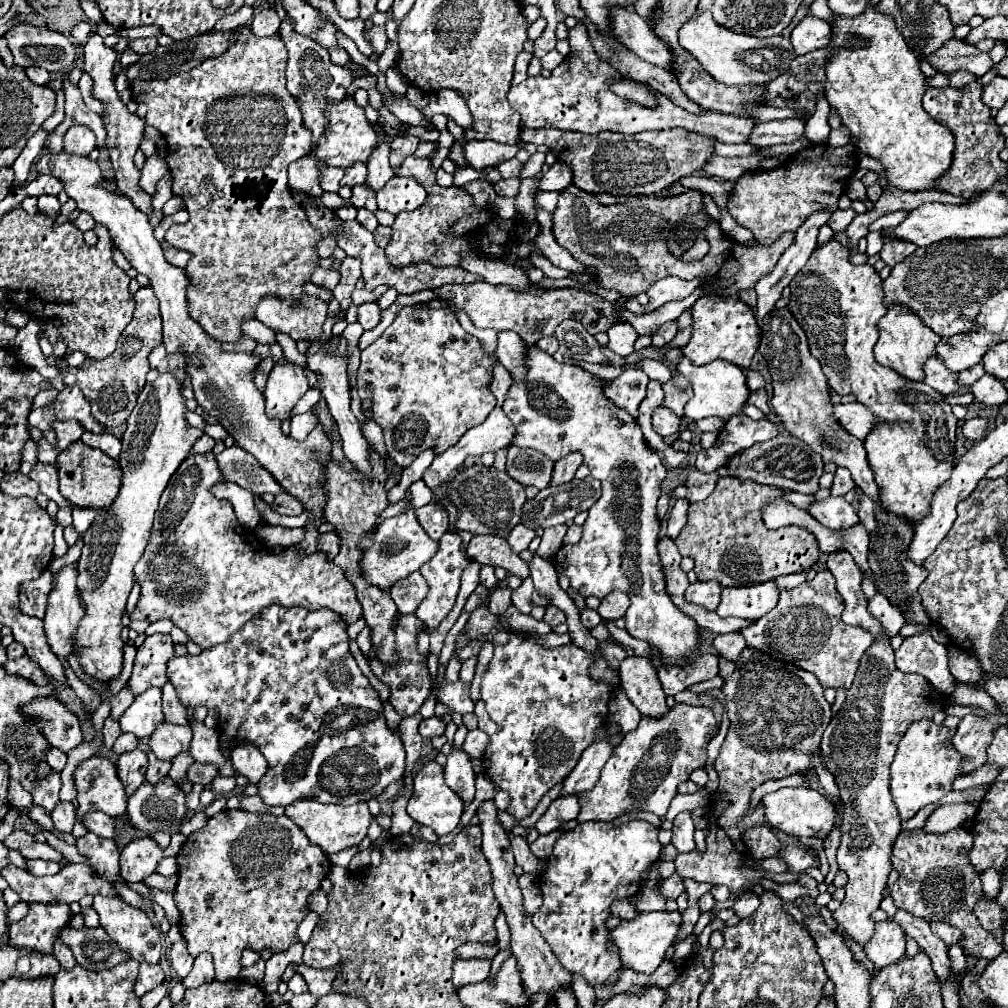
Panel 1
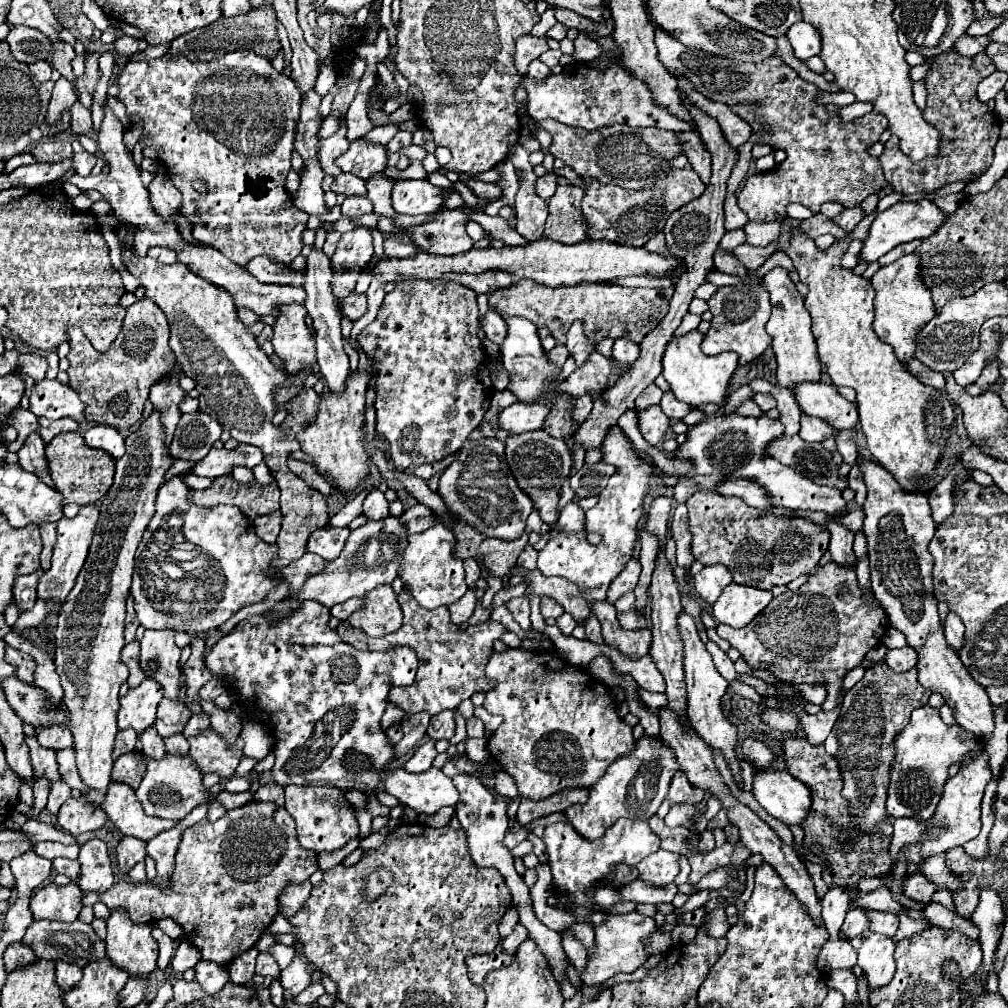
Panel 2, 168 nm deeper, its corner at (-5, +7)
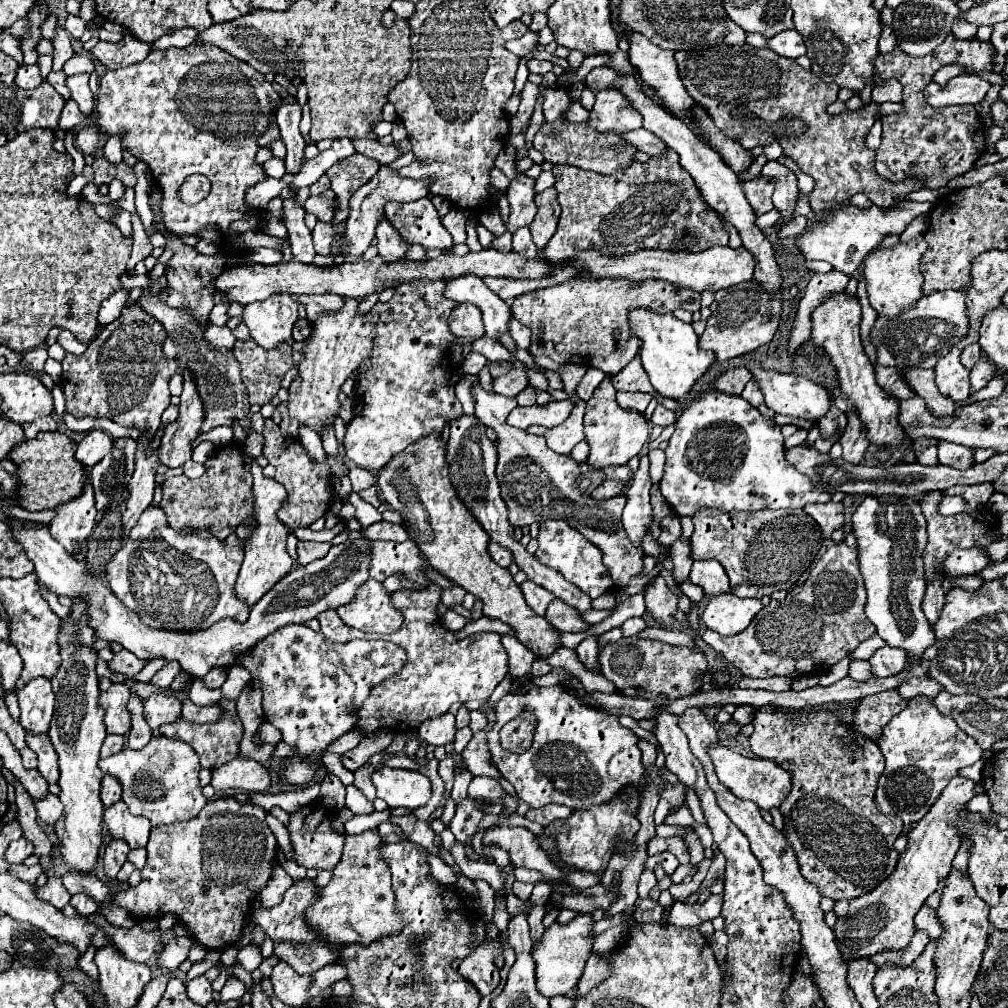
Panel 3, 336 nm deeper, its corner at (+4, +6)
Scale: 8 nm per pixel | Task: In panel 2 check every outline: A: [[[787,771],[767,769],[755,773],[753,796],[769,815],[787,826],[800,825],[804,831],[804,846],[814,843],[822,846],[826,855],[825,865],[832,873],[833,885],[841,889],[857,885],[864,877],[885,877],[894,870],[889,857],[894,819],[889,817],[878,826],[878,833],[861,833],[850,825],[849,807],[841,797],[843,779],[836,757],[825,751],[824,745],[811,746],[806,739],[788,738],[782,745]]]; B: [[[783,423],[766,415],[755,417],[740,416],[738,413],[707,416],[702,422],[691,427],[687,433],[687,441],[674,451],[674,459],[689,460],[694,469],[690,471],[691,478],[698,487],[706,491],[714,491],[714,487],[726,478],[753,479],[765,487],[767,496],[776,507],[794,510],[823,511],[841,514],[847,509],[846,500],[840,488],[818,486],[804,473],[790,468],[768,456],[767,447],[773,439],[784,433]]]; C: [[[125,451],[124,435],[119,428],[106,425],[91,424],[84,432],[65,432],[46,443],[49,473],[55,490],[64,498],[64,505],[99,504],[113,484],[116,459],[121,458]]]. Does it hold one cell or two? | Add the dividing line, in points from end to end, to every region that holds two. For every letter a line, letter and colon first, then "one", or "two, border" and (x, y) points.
A: two, border (787, 771), (800, 779), (811, 790), (810, 808), (806, 818), (800, 825)
B: one
C: two, border (83, 432), (83, 440), (88, 445), (106, 451), (115, 459)

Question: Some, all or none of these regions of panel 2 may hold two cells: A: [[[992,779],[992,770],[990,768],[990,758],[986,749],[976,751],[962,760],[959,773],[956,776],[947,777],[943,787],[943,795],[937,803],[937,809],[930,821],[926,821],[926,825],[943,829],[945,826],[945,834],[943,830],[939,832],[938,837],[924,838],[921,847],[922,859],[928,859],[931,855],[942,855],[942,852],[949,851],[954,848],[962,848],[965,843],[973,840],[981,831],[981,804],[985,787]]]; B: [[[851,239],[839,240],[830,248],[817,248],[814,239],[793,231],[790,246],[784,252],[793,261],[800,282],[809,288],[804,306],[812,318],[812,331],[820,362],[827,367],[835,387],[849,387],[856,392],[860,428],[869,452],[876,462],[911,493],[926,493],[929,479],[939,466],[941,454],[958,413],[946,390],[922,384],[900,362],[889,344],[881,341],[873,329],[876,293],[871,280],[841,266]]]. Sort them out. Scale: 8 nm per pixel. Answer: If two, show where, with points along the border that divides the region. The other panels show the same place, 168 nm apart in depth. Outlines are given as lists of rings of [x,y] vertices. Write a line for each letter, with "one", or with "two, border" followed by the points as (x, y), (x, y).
A: one
B: one

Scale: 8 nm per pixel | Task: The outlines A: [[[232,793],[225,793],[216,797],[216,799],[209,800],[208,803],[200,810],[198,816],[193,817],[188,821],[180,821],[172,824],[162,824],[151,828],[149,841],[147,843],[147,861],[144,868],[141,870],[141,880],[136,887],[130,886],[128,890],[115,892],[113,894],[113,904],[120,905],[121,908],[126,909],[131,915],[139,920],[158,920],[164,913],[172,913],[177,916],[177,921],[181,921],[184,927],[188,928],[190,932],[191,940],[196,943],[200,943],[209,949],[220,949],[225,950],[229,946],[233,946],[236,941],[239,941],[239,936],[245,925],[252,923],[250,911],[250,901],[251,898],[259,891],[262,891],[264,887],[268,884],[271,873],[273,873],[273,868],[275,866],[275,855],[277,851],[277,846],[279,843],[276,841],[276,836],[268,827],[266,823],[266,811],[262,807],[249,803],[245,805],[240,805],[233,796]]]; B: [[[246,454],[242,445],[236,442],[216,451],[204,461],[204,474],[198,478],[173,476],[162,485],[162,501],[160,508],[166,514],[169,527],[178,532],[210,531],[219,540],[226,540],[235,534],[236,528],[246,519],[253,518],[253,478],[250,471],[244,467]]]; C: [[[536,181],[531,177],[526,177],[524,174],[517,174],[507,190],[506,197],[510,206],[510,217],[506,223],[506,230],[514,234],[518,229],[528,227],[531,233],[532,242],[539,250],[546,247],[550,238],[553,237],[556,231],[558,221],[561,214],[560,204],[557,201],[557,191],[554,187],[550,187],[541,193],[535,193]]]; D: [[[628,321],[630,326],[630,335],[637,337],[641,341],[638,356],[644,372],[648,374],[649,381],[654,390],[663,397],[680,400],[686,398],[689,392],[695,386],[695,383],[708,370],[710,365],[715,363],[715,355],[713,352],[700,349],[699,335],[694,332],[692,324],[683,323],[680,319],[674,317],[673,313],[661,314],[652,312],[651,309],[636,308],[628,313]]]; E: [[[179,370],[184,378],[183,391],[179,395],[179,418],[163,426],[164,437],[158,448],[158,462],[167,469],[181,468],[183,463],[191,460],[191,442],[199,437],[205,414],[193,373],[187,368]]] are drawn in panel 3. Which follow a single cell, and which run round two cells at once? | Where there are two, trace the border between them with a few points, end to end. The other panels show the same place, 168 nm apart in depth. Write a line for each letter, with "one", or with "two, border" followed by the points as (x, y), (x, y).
A: one
B: one
C: two, border (535, 193), (533, 200), (536, 211), (529, 227)
D: one
E: one

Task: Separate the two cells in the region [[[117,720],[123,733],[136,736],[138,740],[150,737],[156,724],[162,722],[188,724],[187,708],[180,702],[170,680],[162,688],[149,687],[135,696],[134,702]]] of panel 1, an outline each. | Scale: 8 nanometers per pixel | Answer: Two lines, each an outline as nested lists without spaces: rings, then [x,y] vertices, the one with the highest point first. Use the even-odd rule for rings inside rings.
[[[166,681],[161,688],[162,709],[164,712],[165,722],[176,725],[188,724],[187,708],[180,702],[179,695],[172,683]]]
[[[149,687],[135,696],[134,702],[117,720],[123,733],[136,736],[138,740],[150,737],[156,724],[165,722],[161,688]]]

